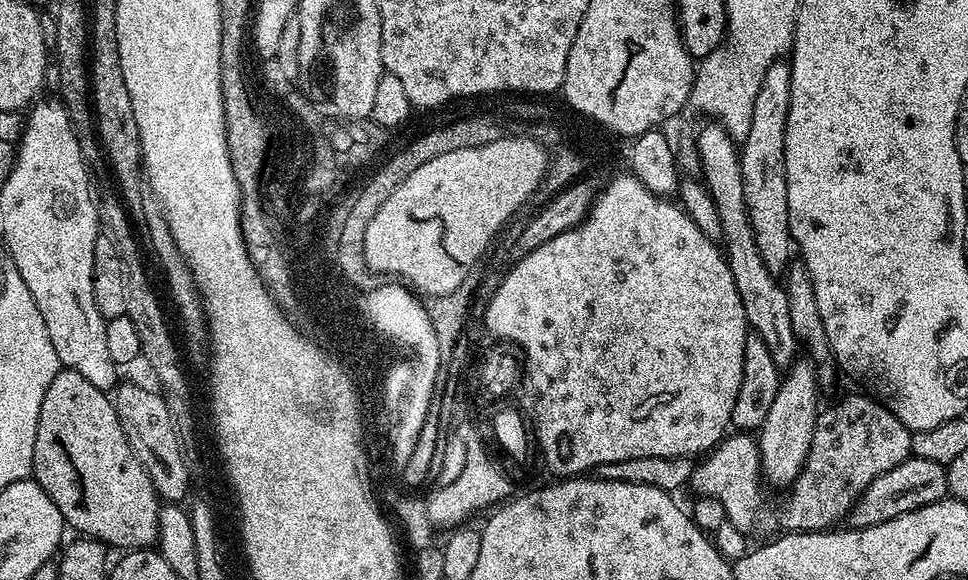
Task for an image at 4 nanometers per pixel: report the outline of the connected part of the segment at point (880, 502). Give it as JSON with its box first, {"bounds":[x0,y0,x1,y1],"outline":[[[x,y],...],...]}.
{"bounds":[846,455,948,528],"outline":[[[911,455],[898,466],[894,466],[894,470],[886,470],[886,474],[874,478],[874,482],[866,486],[866,490],[856,499],[856,504],[848,513],[846,524],[850,528],[878,526],[882,522],[890,522],[890,518],[898,518],[902,514],[945,499],[948,495],[947,467]]]}

